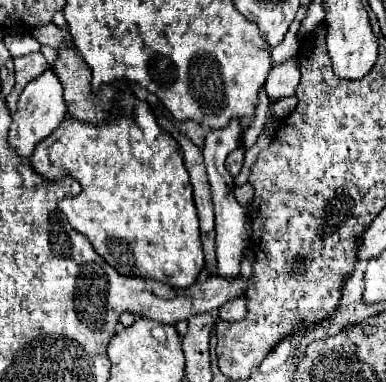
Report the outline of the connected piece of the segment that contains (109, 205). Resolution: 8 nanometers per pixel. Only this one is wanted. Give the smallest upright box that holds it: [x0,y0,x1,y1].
[31,92,203,284]

